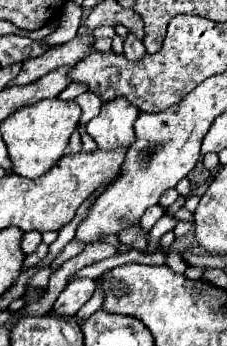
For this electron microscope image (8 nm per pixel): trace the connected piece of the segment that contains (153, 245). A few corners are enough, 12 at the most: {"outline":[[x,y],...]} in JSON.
{"outline":[[167,214],[149,232],[147,254],[159,250],[159,240],[178,220]]}

